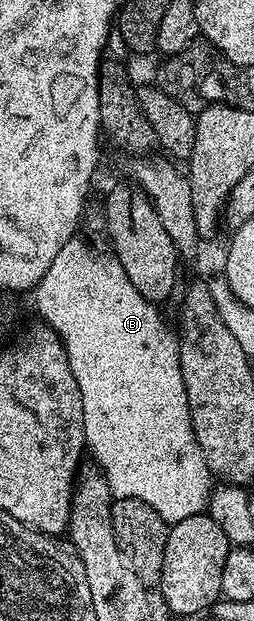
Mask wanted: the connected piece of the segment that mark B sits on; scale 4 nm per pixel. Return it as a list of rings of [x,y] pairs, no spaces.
[[[71,238],[69,242],[56,254],[56,262],[48,266],[48,274],[33,289],[34,304],[38,307],[38,312],[43,321],[54,329],[54,333],[62,339],[62,344],[66,348],[66,357],[72,366],[72,374],[76,378],[76,386],[80,386],[80,398],[82,399],[82,409],[84,410],[84,438],[86,448],[94,454],[98,462],[97,467],[105,476],[110,487],[111,497],[123,500],[124,498],[140,498],[140,502],[148,502],[160,518],[164,518],[167,525],[180,522],[184,518],[203,515],[207,511],[212,491],[212,473],[206,466],[206,459],[202,453],[200,442],[194,438],[194,423],[190,417],[190,407],[188,406],[188,394],[184,390],[184,378],[180,370],[178,361],[178,341],[173,327],[166,325],[164,317],[158,313],[159,305],[153,300],[144,298],[132,286],[128,274],[120,266],[120,262],[115,260],[113,255],[97,252],[94,248],[89,248],[84,241],[79,238]]]

